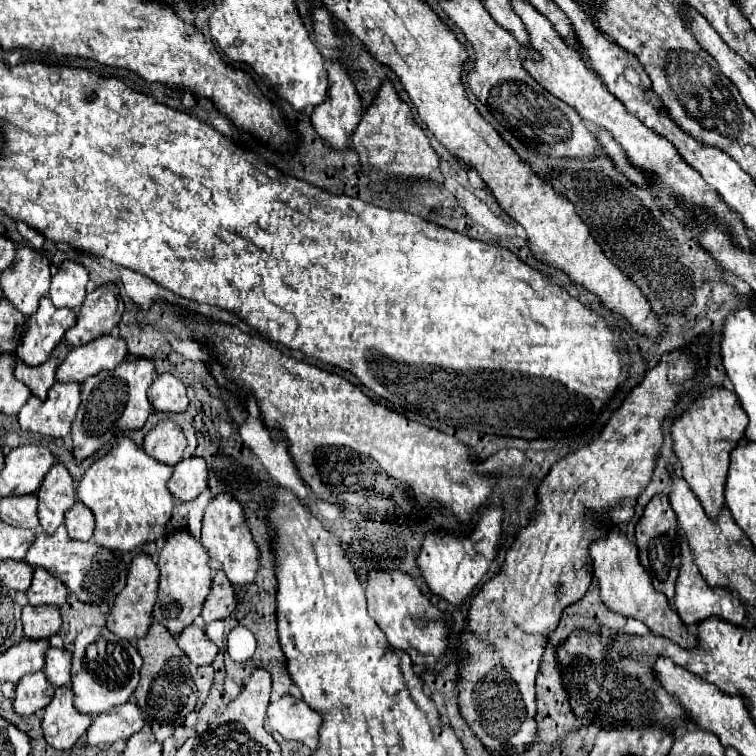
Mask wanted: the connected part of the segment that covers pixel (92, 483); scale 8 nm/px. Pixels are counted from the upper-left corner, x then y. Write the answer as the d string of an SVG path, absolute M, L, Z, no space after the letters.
M122 438L106 454L94 460L80 478L76 496L92 510L96 518L96 544L106 546L114 552L128 552L138 544L164 538L166 524L172 516L174 506L174 496L166 488L170 476L172 468L168 468L166 464L156 464L156 460L152 460L142 450L142 446L132 442L130 438Z

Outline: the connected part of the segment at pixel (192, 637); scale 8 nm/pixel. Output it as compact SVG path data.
M190 624L188 628L184 628L184 632L180 632L178 646L196 666L210 666L218 654L218 646L206 636L204 628L196 624Z

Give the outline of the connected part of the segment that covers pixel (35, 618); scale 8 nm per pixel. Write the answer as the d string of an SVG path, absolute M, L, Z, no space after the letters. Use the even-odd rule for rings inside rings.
M26 604L22 608L22 624L24 624L24 634L32 640L38 640L38 638L50 638L52 634L56 634L62 626L62 620L56 606Z

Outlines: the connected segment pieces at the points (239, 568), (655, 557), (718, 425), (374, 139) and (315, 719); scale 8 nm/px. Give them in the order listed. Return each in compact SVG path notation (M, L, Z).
M220 494L214 496L212 502L208 504L204 518L202 518L202 534L200 540L204 544L204 548L208 548L210 556L216 558L222 564L222 570L226 572L228 580L236 586L236 584L250 584L260 568L260 552L258 546L252 538L250 526L246 522L244 510L240 506L240 502L234 496L228 494Z
M658 494L656 498L648 502L640 522L636 524L636 546L638 546L640 562L648 570L654 588L666 594L668 598L674 596L674 586L676 586L678 572L680 572L680 544L676 542L680 536L684 534L680 530L676 514L672 512L672 506L668 504L668 496Z
M726 388L708 390L704 398L696 400L672 426L674 452L682 464L684 480L692 492L702 502L702 508L710 520L718 520L720 512L726 508L724 486L730 466L730 452L744 438L748 426L748 416L738 402L738 396Z
M382 80L382 86L376 92L372 104L364 110L360 124L352 134L352 146L360 154L360 162L364 168L376 168L370 170L370 180L386 180L390 176L396 176L400 180L428 178L438 184L444 182L438 154L430 146L424 130L414 122L410 106L400 98L390 80Z
M288 694L268 706L268 724L282 738L302 742L306 738L318 738L322 716L304 700Z

